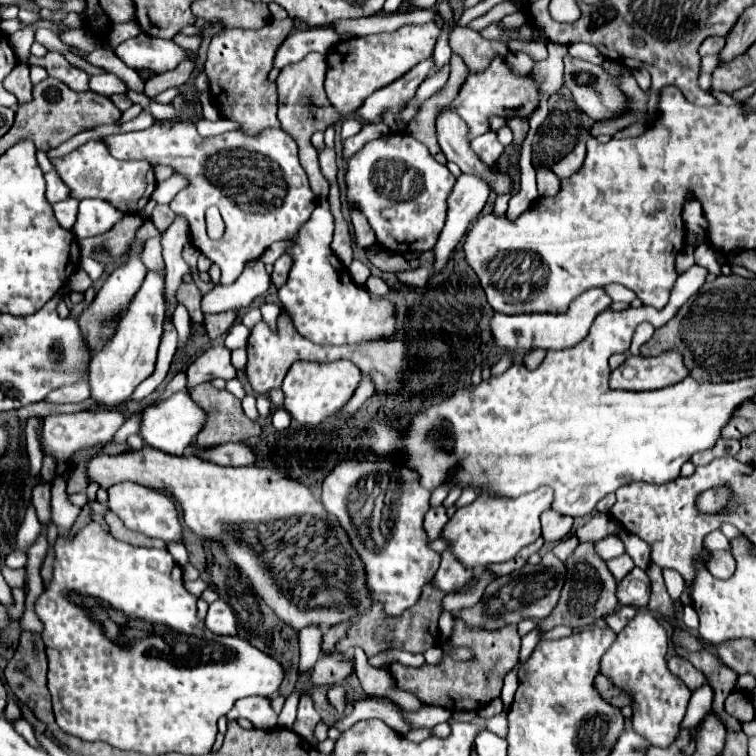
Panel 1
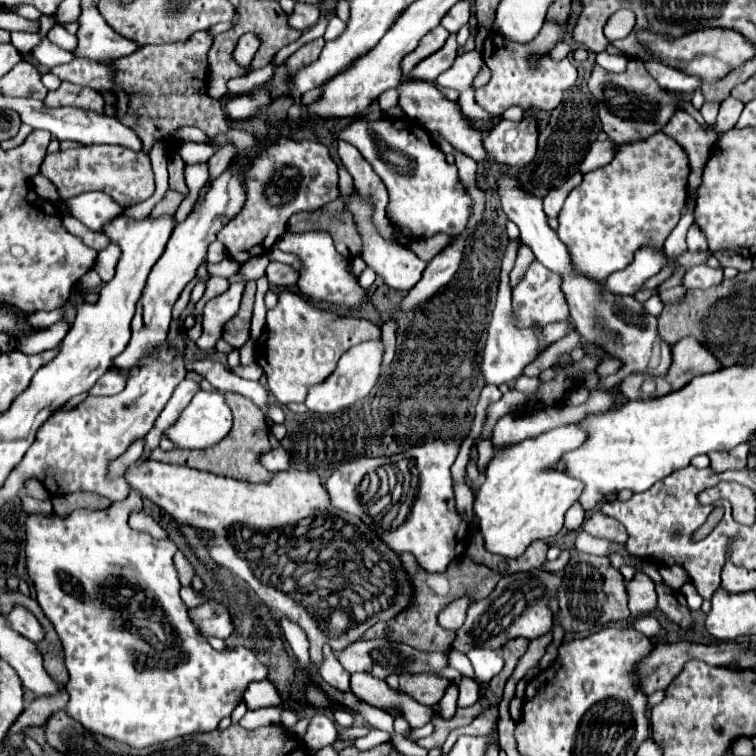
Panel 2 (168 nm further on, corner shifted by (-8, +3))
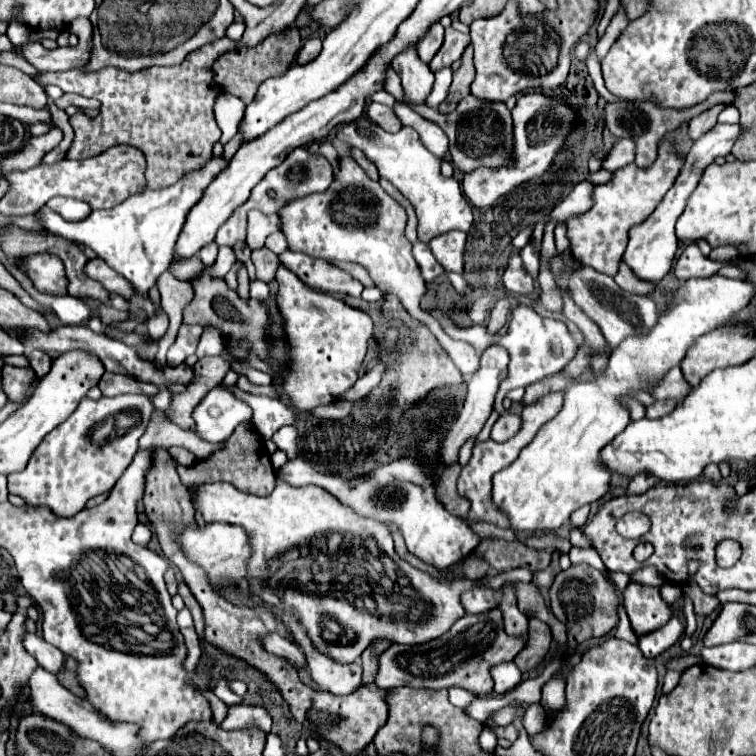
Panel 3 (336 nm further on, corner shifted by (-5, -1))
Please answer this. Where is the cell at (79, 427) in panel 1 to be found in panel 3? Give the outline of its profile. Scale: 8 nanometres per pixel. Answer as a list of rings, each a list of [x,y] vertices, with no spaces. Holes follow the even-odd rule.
[[[118,395],[118,397],[100,397],[98,401],[82,399],[78,409],[60,423],[42,443],[36,447],[34,455],[30,457],[30,463],[20,473],[8,475],[8,491],[14,495],[20,495],[28,501],[28,505],[48,505],[54,513],[68,517],[84,509],[86,501],[108,493],[114,483],[121,477],[124,469],[130,465],[134,453],[138,451],[138,439],[146,433],[146,427],[152,419],[152,413],[156,413],[156,407],[152,405],[150,395]],[[120,413],[128,413],[128,425],[122,425],[118,419]]]

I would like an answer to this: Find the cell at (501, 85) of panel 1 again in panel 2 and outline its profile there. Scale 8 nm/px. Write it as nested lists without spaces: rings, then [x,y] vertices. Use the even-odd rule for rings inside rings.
[[[545,21],[537,39],[533,39],[533,43],[523,45],[523,43],[508,42],[504,37],[491,31],[482,51],[483,61],[491,70],[491,79],[485,87],[477,89],[475,93],[477,103],[493,115],[501,115],[511,105],[521,105],[525,113],[555,109],[563,99],[563,91],[569,89],[577,79],[577,69],[573,67],[571,59],[553,61],[549,55],[551,49],[559,41],[563,41],[565,33],[567,33],[567,23],[559,25]]]

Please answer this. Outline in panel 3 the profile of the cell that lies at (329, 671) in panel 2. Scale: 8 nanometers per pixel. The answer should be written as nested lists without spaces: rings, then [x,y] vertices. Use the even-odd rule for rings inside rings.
[[[272,631],[272,633],[264,639],[264,647],[266,647],[270,653],[274,653],[274,655],[280,655],[280,657],[290,659],[290,661],[296,663],[300,669],[304,669],[306,673],[310,673],[308,667],[306,667],[306,657],[304,657],[304,653],[298,651],[298,647],[296,647],[294,643],[282,639],[276,631]]]

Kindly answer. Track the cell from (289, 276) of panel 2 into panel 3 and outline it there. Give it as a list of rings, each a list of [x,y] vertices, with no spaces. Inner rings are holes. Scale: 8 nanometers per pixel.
[[[268,247],[252,251],[252,263],[256,265],[256,277],[264,283],[270,283],[278,271],[278,255]]]

